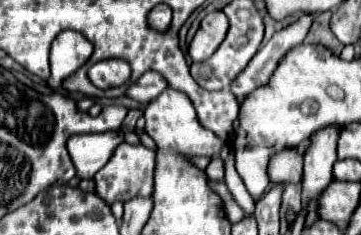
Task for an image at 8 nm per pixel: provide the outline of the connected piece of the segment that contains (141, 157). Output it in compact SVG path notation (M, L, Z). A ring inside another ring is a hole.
M121 143L117 147L117 151L113 153L113 157L109 159L109 163L103 169L99 169L97 175L93 177L95 193L109 205L113 205L115 201L125 203L133 197L151 197L153 171L155 171L155 151L153 149L147 149L141 143L137 143L137 145Z

